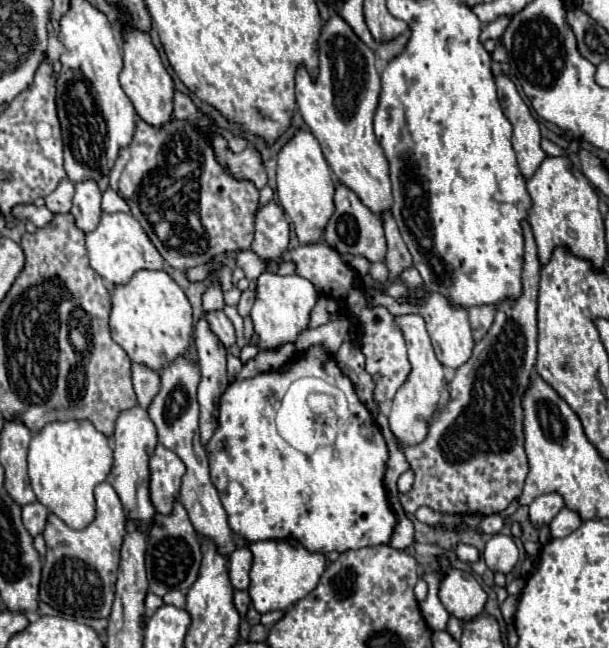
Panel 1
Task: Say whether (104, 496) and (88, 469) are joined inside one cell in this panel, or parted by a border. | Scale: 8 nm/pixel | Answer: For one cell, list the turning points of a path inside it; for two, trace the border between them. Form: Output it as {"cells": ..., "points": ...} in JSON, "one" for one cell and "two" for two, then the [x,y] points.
{"cells":"two","points":[[50,513],[56,514],[71,528],[77,530],[85,528],[95,518],[94,489],[101,482],[106,481]]}

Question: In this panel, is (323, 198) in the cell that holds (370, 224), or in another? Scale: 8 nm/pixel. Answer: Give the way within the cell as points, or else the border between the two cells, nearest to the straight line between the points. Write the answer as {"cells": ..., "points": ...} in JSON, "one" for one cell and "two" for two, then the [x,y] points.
{"cells":"two","points":[[322,237],[325,226],[327,226],[329,218],[331,218],[332,213],[335,211],[335,203],[333,202],[333,196],[335,193],[335,180]]}

